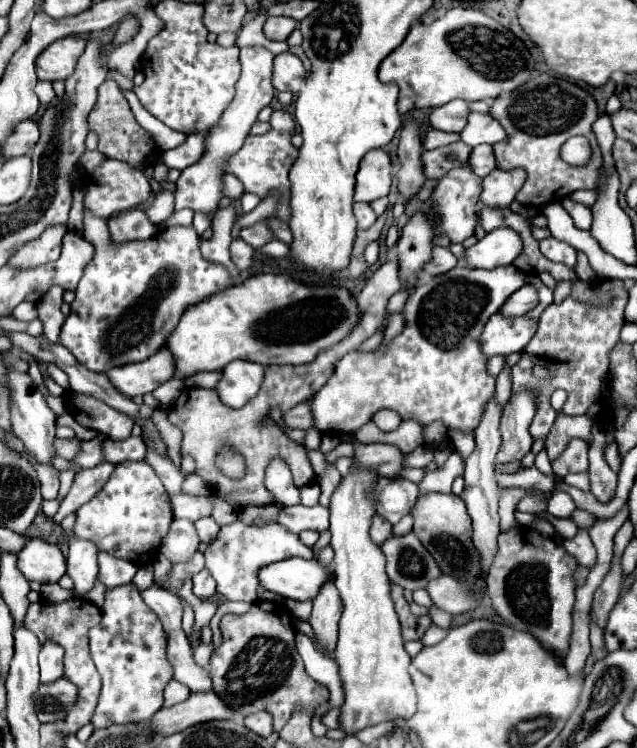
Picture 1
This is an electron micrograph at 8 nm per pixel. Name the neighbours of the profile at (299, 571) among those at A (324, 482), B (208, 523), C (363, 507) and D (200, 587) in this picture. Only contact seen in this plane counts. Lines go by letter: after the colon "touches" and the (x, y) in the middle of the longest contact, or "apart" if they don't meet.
A: apart
B: apart
C: touches (332, 571)
D: apart

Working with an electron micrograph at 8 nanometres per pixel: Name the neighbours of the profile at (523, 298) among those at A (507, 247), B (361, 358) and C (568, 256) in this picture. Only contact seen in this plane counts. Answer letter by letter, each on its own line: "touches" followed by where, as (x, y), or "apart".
A: apart
B: touches (509, 296)
C: apart

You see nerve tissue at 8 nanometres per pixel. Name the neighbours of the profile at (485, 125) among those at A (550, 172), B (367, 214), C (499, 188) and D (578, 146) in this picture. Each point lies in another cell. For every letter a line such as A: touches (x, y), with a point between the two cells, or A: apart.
A: touches (501, 125)
B: apart
C: apart
D: apart

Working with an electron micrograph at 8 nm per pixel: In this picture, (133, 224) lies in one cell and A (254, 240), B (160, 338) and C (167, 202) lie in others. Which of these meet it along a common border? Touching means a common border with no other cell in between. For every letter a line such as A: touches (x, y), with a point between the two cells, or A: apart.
A: apart
B: touches (132, 239)
C: touches (150, 221)

